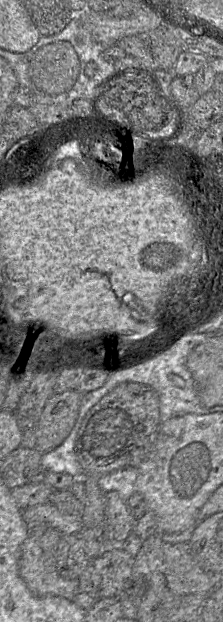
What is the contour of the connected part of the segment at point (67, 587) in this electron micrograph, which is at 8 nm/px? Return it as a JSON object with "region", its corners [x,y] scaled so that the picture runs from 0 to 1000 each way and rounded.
{"region":[[[206,846],[130,847],[85,897],[85,921],[161,958],[269,958],[323,965],[359,952],[350,931],[283,929],[242,907],[242,892],[211,891],[179,878],[179,865]]]}

